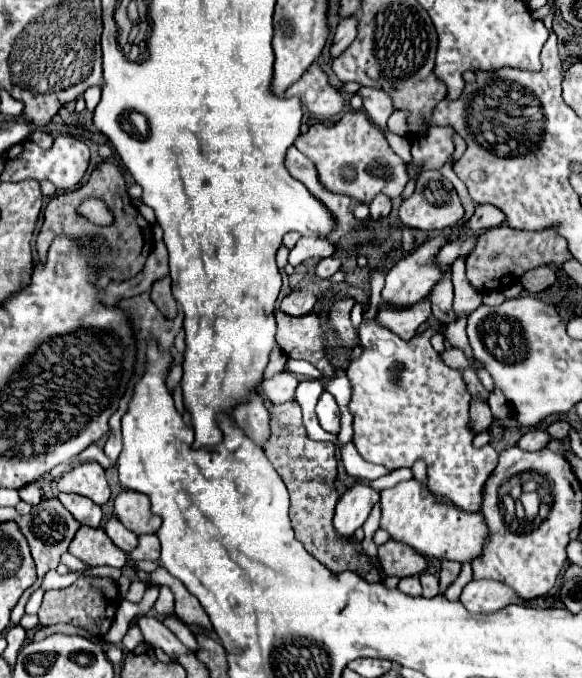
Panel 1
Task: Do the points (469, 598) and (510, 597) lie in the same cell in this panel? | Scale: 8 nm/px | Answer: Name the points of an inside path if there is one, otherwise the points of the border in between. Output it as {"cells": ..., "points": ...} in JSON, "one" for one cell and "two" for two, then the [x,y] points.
{"cells":"one","points":[[476,588]]}

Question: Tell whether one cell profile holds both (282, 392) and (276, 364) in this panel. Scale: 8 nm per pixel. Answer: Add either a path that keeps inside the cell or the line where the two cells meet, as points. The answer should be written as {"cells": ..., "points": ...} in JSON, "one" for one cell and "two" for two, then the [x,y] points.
{"cells":"two","points":[[263,379],[273,378],[276,374],[285,371]]}

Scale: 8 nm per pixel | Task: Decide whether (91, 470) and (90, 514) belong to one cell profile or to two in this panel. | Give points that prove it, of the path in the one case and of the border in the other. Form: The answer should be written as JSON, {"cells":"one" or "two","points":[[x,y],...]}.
{"cells":"two","points":[[61,493],[74,493],[79,494],[80,496],[85,496],[86,498],[90,498],[90,500],[93,500],[96,504],[99,504],[101,507]]}

